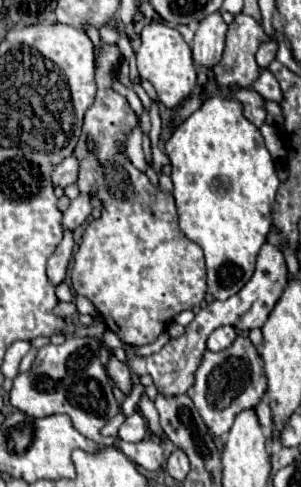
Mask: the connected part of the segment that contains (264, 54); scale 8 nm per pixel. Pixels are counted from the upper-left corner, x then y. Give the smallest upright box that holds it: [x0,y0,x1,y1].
[256,40,278,68]

